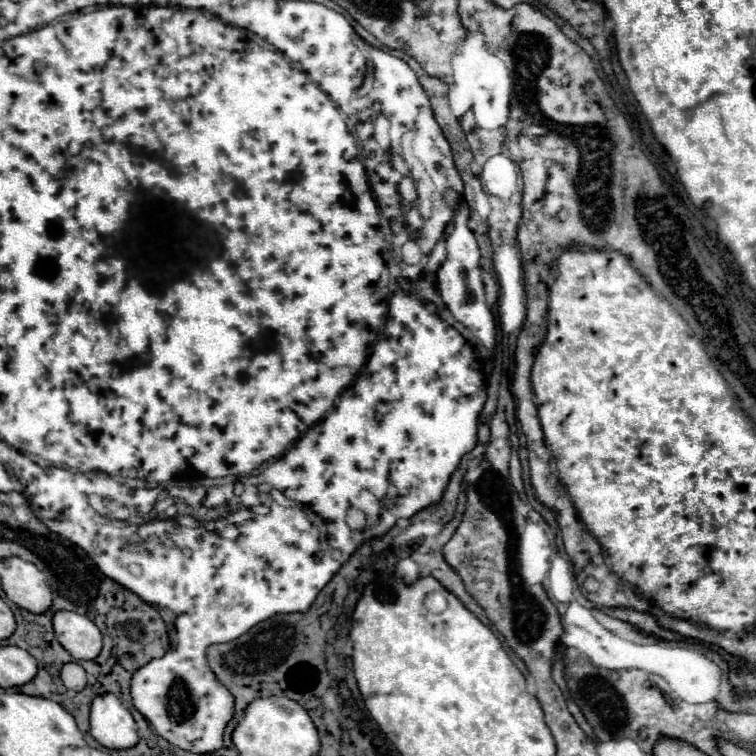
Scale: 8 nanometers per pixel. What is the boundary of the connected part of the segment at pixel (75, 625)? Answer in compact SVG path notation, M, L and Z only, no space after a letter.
M56 612L54 632L58 642L76 660L94 660L102 650L102 632L98 632L98 626L76 612Z

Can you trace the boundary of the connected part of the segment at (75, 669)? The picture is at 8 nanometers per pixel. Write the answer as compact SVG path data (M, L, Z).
M74 662L62 666L60 678L62 678L64 686L68 690L74 690L74 692L84 690L84 686L86 686L86 672L84 672L84 668L80 664L74 664Z

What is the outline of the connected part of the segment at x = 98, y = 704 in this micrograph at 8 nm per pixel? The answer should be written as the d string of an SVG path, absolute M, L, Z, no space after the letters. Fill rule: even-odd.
M110 692L92 700L90 734L104 748L112 750L128 750L140 740L132 714Z

